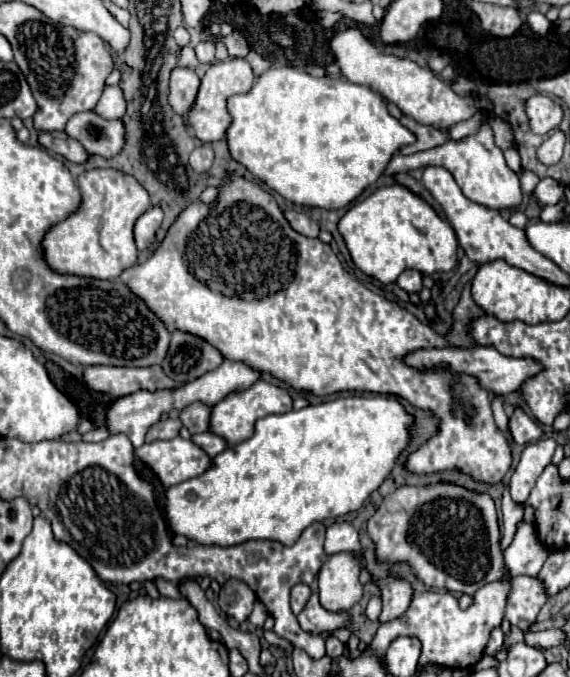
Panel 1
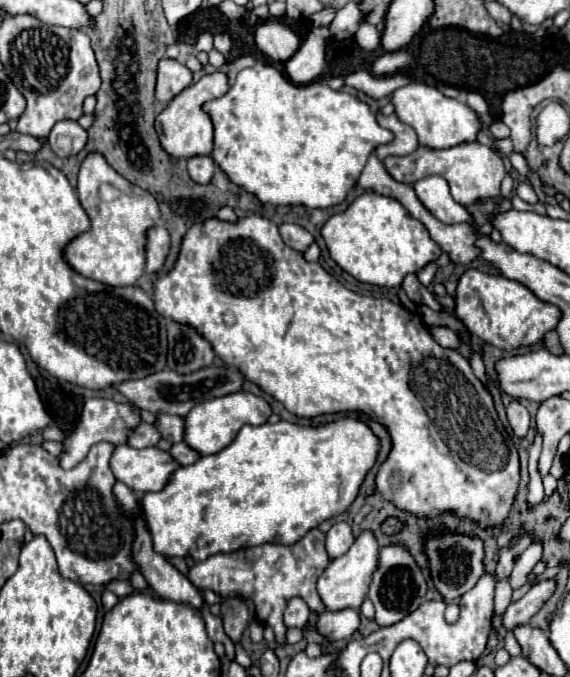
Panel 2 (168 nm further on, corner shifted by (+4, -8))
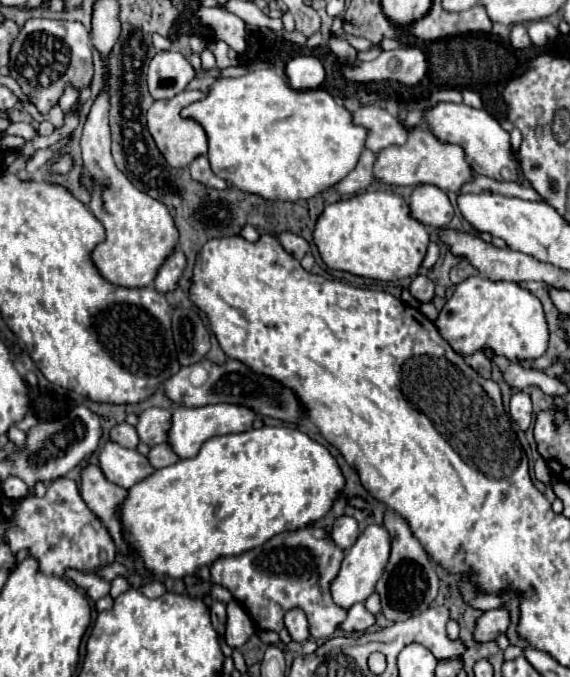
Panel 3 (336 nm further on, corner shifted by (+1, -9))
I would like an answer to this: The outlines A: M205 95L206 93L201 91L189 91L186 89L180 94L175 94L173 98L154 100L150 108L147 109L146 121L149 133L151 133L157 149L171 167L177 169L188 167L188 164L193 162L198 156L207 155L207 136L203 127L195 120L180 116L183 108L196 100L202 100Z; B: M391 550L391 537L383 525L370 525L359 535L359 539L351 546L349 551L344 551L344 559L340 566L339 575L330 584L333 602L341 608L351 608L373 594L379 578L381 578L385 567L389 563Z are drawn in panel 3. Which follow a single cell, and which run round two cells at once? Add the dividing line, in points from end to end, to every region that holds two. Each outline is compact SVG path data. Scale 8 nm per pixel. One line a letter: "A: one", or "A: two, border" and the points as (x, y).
A: one
B: one

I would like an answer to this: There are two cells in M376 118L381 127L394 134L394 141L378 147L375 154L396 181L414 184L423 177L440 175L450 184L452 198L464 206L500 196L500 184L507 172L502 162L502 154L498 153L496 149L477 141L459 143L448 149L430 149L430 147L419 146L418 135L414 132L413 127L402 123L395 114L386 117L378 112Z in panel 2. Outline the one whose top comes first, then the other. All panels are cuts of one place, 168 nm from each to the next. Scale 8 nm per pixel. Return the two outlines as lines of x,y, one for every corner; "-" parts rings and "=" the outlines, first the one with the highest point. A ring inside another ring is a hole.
378,112
376,113
376,118
381,127
388,129
394,134
394,141
375,150
376,157
380,161
383,162
386,157
390,156
404,157
418,149
418,135
414,132
413,127
402,123
395,114
386,117
=
477,141
459,143
448,149
430,149
418,146
414,152
404,157
386,157
384,168
391,177
400,183
414,184
423,177
440,175
450,184
452,198
462,205
474,205
476,201
494,199
500,196
502,179
506,176
506,169
502,162
502,154
490,146

